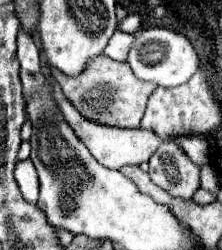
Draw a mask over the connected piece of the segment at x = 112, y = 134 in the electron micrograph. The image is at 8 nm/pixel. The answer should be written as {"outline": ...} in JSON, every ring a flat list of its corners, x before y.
{"outline":[[58,83,52,85,54,87,54,99,60,105,66,121,70,123,70,127,74,129,74,133,80,137,80,141,90,149,90,153,108,169,122,169,126,165,142,165,150,159,150,155,160,147,160,143,168,141,162,139,158,135,154,135,152,131,144,131,144,129,122,129,122,127,108,127,108,125,100,125,100,123,92,123,90,119,82,119,82,115,76,111,76,107,72,107,72,103,68,103,68,99,64,99,64,93,60,91]]}

